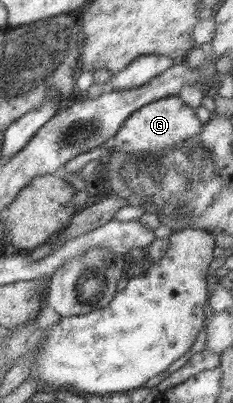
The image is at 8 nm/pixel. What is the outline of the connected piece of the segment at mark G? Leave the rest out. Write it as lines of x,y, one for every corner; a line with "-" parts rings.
177,95
167,96
137,108
131,113
119,131
111,138
110,148
113,152
125,156
154,154
159,148
169,147
177,142
201,133
203,123
199,121
195,110
187,106

